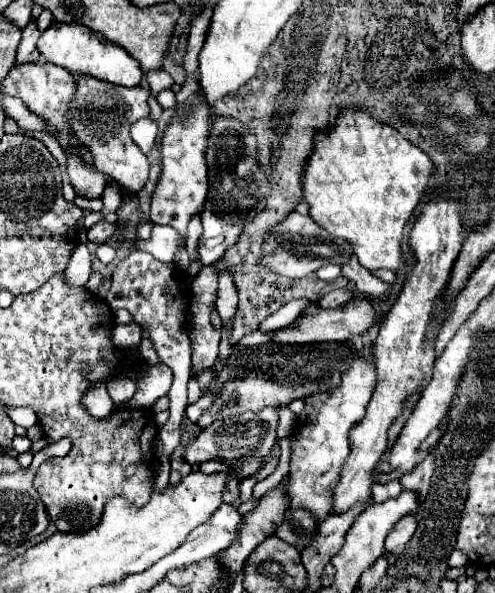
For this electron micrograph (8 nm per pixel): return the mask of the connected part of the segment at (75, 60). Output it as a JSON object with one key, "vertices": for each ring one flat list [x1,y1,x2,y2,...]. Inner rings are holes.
{"vertices":[[53,23,49,29,45,29,37,41,39,53,45,57,45,61,55,63,59,67,69,69,71,73,85,73,99,77,103,81,123,85,123,87,137,87,143,79,143,71,139,67,139,61,135,61,127,49,119,47,117,43,105,39,101,33,95,33,93,29,81,25,81,23]]}

